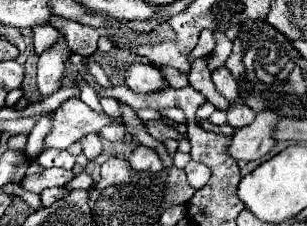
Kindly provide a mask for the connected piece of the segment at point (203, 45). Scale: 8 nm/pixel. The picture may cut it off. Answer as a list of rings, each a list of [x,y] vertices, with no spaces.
[[[202,30],[202,34],[200,34],[200,40],[198,40],[198,44],[196,44],[196,48],[190,52],[190,62],[194,62],[196,58],[202,58],[202,56],[208,56],[212,50],[214,50],[214,46],[216,46],[216,42],[214,42],[214,36],[212,36],[212,32],[210,30]]]

